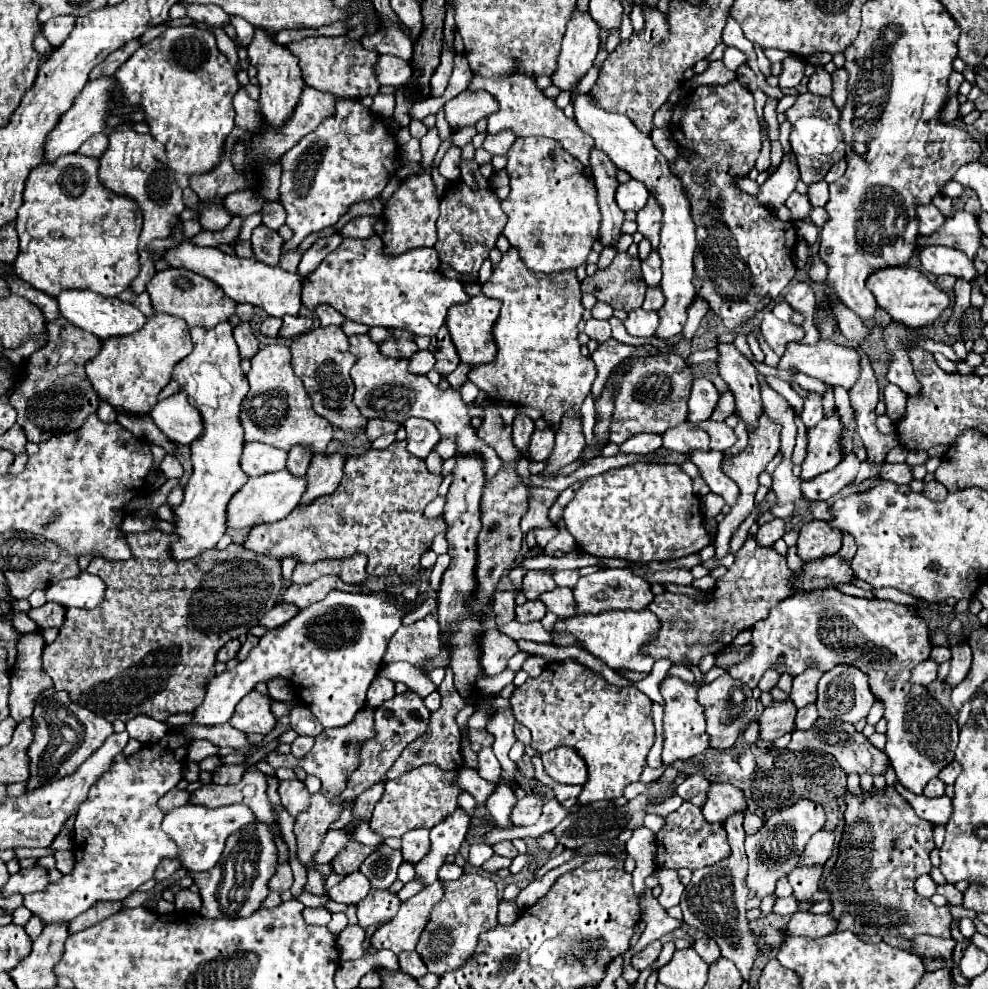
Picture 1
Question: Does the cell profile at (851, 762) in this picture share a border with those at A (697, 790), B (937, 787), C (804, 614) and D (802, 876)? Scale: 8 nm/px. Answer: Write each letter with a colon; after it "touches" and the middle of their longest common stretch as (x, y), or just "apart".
A: apart
B: apart
C: touches (886, 755)
D: apart

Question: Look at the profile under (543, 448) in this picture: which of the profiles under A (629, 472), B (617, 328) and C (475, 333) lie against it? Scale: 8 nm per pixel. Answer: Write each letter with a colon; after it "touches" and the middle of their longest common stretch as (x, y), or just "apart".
A: apart
B: apart
C: apart

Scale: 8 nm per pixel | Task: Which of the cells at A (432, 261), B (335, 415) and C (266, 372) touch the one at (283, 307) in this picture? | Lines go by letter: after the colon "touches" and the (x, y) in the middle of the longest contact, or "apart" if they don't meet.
A: touches (301, 291)
B: apart
C: apart

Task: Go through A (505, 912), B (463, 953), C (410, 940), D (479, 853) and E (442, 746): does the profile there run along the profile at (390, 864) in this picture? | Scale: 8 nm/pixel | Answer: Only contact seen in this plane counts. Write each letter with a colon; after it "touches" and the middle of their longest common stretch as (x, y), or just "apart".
A: apart
B: apart
C: apart
D: apart
E: apart

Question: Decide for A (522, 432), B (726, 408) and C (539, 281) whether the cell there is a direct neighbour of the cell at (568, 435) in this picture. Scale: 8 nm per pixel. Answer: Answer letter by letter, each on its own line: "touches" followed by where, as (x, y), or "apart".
A: apart
B: apart
C: touches (560, 420)

